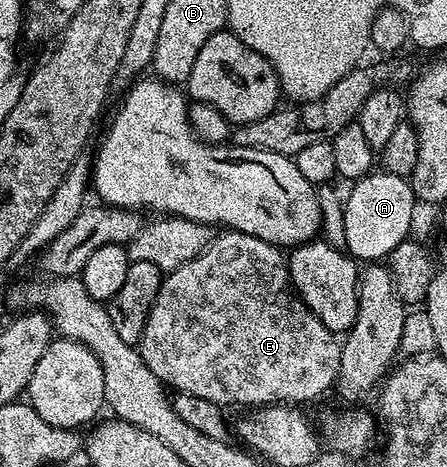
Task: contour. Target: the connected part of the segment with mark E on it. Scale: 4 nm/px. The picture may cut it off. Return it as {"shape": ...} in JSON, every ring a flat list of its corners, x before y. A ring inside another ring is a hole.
{"shape":[[233,230,223,231,223,236,215,235,209,246,204,249,200,254,196,254,196,258,192,258,188,262,184,262,184,266,179,268,169,269,162,277,162,285,160,290,156,294,156,298,152,302,150,307,150,313,146,315,146,325,142,328,142,339,140,341,140,351,144,362,148,366,148,370,152,370,152,374,156,374,156,378,162,381,163,385,167,389,173,390,174,392,187,392,188,394,197,394,200,398,208,398,208,402,216,402,223,406,229,406,229,404,246,404,242,406,265,406,268,404,288,404,291,406,302,406,305,405,305,400,314,400,317,396,322,396,326,391,333,389,335,387,338,371,340,370,340,354,342,353,342,345,340,343,339,337,328,330,328,326,324,326,324,322,320,322,320,318,316,318,316,314,310,312,310,307,308,307,302,299,299,298,298,293,294,291,290,282,290,270,288,267,287,257,284,255,283,249,281,247,264,242,260,238,255,236,249,236,243,232,236,232]]}

